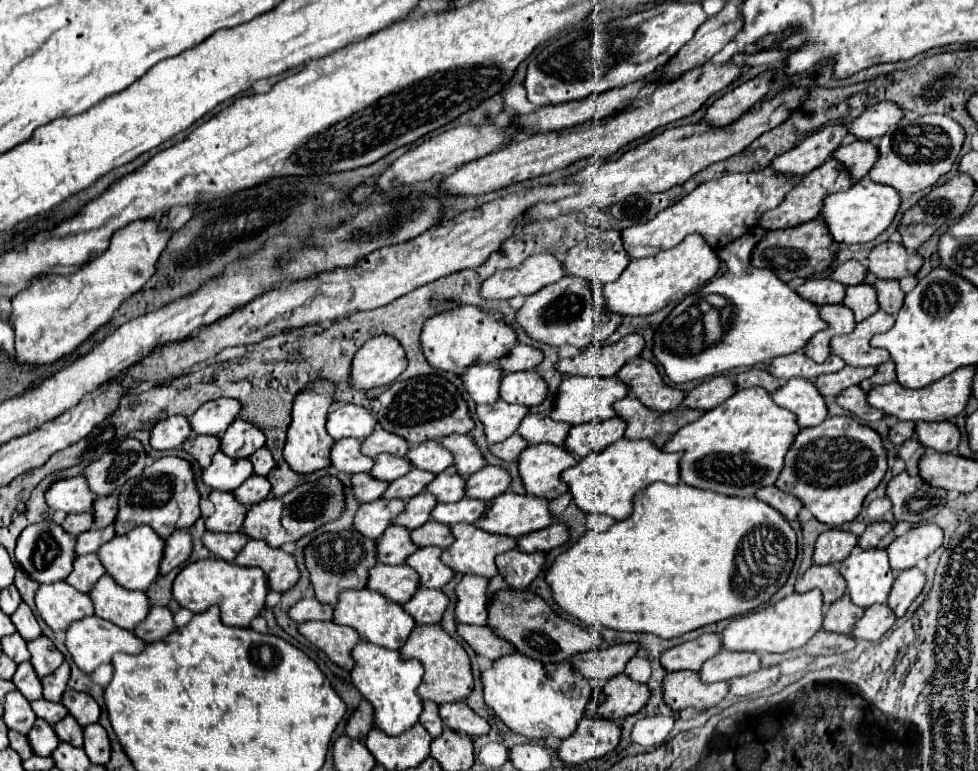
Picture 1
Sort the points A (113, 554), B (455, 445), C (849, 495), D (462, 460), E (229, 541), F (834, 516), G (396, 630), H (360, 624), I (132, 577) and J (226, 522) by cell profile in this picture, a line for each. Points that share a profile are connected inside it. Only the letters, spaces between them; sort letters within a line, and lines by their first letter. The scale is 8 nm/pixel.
A I
B D
C F
E
G H
J

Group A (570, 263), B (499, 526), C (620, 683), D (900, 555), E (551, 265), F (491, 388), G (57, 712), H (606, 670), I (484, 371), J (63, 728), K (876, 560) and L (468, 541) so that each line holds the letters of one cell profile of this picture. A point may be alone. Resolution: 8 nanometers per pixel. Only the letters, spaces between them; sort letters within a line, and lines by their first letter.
A
B
C
D
E
F I
G
H
J
K
L

